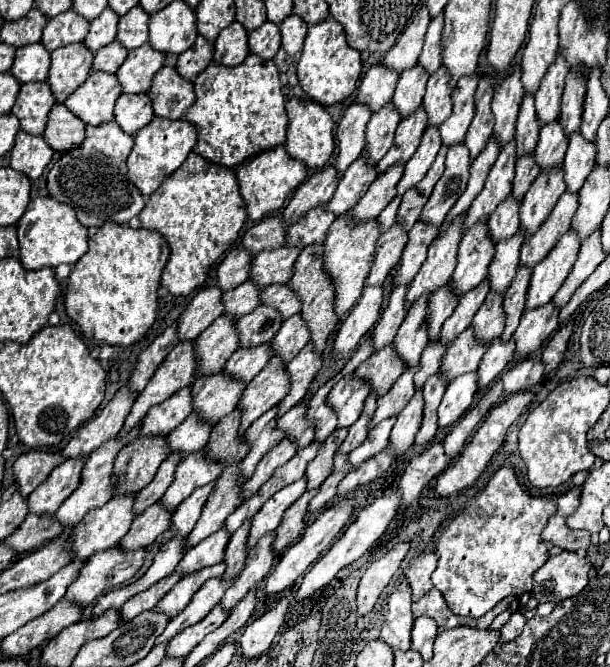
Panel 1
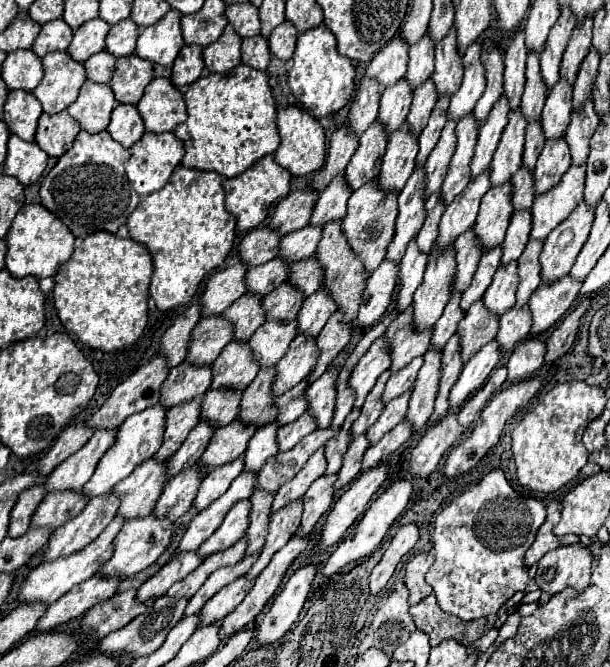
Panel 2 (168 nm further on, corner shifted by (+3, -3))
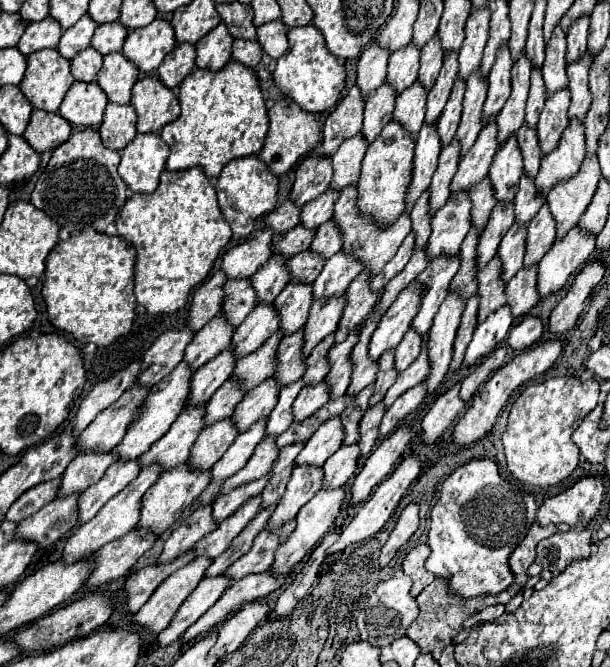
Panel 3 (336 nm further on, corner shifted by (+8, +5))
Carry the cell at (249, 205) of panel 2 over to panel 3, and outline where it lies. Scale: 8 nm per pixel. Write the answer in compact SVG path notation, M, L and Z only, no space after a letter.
M248 156L248 158L238 158L238 160L228 162L222 168L218 180L214 182L214 190L218 192L220 210L226 218L226 222L232 226L232 232L236 232L240 236L248 236L248 234L252 234L256 220L276 208L278 178L256 156Z

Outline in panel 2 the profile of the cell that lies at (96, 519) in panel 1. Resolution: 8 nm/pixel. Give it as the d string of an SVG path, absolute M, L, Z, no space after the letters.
M153 458L145 460L131 476L111 488L111 494L119 498L117 516L123 516L123 520L149 516L159 494L163 492L163 482L165 462L157 462Z

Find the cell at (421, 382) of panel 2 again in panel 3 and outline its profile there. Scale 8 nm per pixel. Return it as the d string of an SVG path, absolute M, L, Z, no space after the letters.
M448 294L434 316L434 324L430 328L430 338L428 338L428 356L432 364L432 372L426 378L428 392L434 392L436 386L442 382L444 374L448 372L452 360L452 344L456 338L456 330L460 326L464 306L466 300L462 300L462 296Z

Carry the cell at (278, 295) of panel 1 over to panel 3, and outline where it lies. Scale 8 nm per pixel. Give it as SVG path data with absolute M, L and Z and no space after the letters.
M334 220L326 222L324 226L318 228L314 240L312 240L312 246L310 246L314 252L318 250L324 258L330 258L334 256L340 248L342 248L342 234L338 232Z

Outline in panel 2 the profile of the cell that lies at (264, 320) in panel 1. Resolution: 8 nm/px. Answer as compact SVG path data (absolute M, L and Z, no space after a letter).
M281 284L279 288L275 288L271 294L267 294L261 300L263 312L265 312L265 320L281 320L281 322L291 322L301 306L303 298L301 294L293 290L291 284Z

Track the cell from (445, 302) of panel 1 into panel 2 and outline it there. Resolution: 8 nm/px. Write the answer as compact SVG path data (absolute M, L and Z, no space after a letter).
M467 230L463 236L459 236L459 240L455 240L453 248L455 248L455 282L451 288L451 294L455 292L465 292L471 286L471 278L475 274L477 262L481 258L481 248L475 244L473 240L473 230Z

